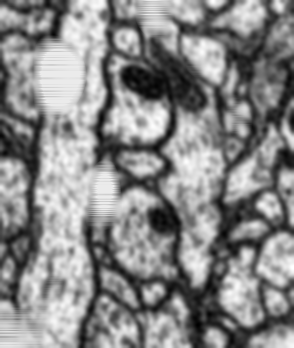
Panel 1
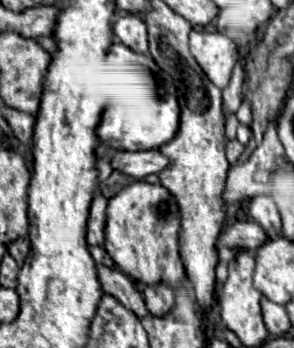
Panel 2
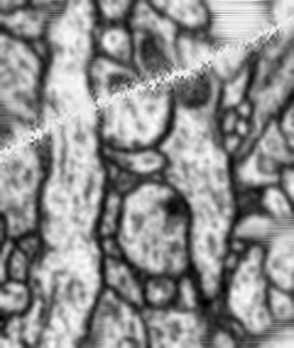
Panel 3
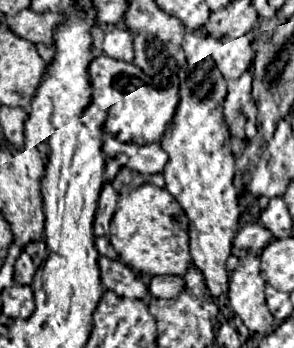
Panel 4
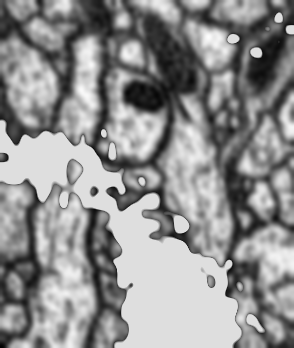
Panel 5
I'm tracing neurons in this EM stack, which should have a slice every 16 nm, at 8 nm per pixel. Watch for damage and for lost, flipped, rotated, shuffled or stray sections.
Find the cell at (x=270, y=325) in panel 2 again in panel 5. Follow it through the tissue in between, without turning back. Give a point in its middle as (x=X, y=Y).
(x=273, y=327)

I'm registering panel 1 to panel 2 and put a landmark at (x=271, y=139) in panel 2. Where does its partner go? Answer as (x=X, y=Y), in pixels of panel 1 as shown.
(x=273, y=135)

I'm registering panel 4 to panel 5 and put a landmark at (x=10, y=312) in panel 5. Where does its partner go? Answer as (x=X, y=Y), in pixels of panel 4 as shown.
(x=16, y=295)

